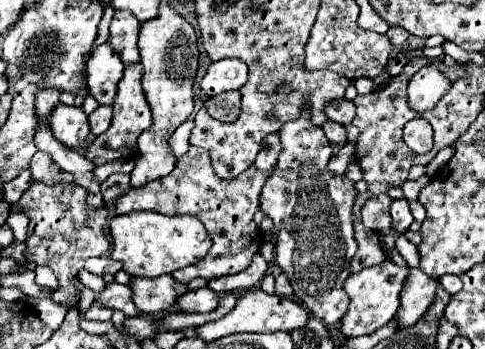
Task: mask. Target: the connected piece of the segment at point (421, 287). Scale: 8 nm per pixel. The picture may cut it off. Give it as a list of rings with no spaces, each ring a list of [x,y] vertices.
[[[419,268],[409,270],[409,276],[401,290],[401,306],[397,310],[399,328],[413,326],[425,314],[437,296],[437,286],[439,282],[431,276],[425,276],[425,272]]]

